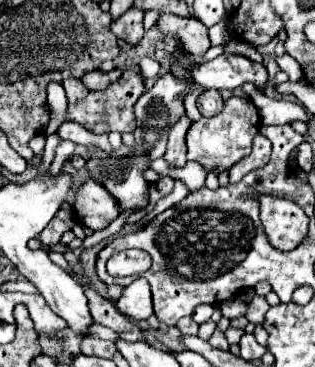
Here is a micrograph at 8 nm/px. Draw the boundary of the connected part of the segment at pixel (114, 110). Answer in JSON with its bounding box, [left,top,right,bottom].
[64,70,144,134]

